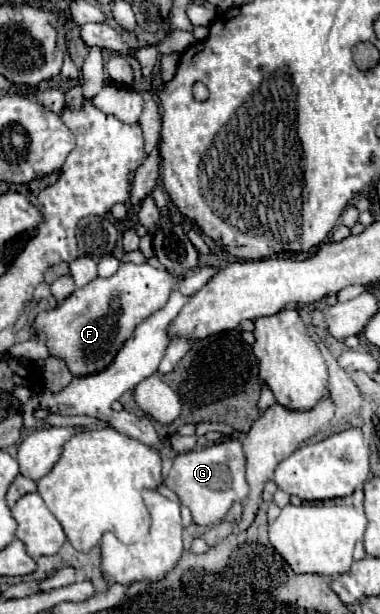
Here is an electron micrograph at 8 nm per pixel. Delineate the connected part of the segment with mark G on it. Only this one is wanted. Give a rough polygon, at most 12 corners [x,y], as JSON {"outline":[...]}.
{"outline":[[238,438],[178,454],[166,486],[200,526],[248,496]]}

